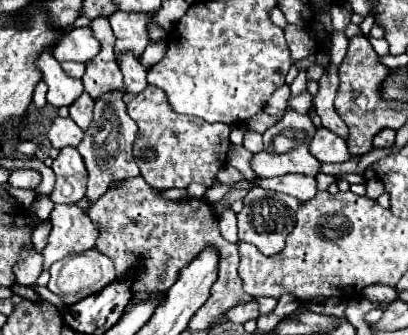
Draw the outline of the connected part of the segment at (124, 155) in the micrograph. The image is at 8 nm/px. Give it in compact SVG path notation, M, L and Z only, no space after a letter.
M123 92L105 94L95 102L93 122L91 122L89 130L85 132L81 144L77 146L79 154L85 160L87 172L89 172L87 192L85 192L85 198L89 200L89 204L95 202L97 198L101 198L109 190L111 182L121 180L121 178L139 176L139 168L133 160L133 140L137 134L137 126L125 112L125 104L121 102L121 96L123 96Z

